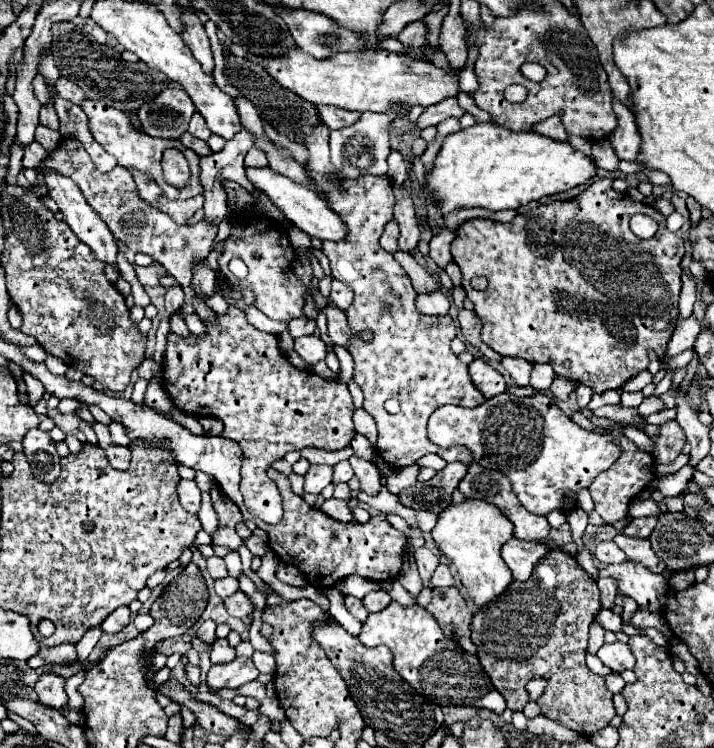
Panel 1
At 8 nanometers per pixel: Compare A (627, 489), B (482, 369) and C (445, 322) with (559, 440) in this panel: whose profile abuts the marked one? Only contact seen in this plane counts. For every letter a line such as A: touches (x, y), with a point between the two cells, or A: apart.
A: touches (612, 463)
B: touches (497, 394)
C: touches (457, 444)

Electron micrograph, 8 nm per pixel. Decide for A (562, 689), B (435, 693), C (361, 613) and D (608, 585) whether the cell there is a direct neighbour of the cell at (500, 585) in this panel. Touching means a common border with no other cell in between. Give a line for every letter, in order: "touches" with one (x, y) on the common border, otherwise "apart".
A: touches (493, 599)
B: apart
C: apart
D: apart

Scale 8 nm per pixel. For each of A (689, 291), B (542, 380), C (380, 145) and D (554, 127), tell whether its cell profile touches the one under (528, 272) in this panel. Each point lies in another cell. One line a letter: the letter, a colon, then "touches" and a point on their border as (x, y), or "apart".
A: touches (678, 299)
B: touches (551, 365)
C: apart
D: apart

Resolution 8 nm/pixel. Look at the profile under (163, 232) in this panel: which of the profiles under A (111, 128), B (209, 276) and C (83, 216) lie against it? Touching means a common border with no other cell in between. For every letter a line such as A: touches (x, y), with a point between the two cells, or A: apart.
A: touches (124, 167)
B: touches (194, 271)
C: touches (85, 201)

